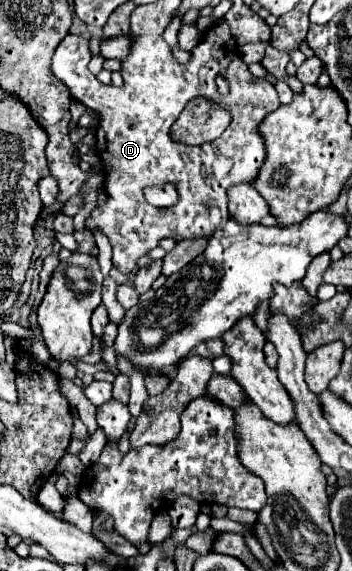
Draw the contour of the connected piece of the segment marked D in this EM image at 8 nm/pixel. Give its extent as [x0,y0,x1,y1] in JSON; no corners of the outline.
[52,20,280,274]

